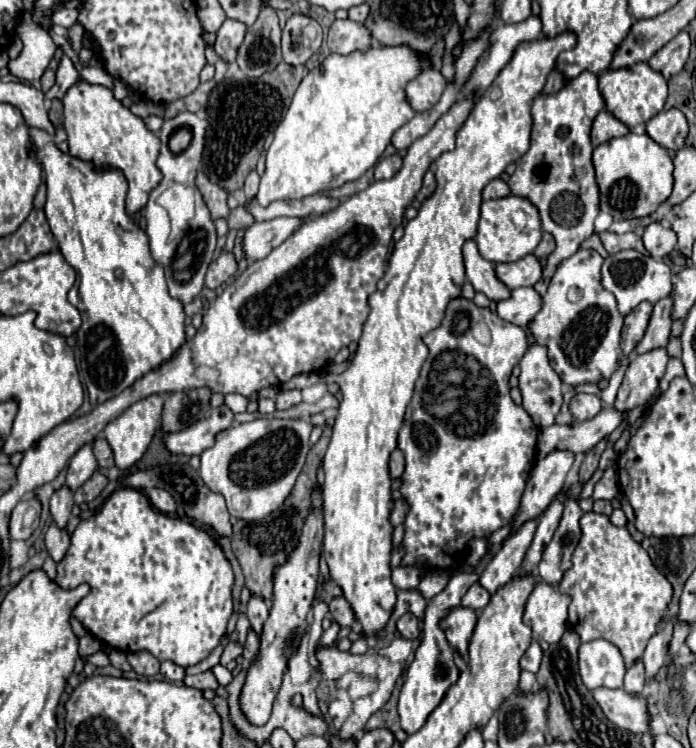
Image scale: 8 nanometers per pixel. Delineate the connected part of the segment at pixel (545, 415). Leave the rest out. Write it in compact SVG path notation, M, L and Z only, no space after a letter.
M536 342L528 346L526 354L520 360L520 370L524 410L532 416L536 426L552 426L562 406L562 380L550 366L548 350Z

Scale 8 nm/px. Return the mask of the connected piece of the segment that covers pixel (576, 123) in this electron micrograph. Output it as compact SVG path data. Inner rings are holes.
M582 72L570 80L560 92L538 96L532 104L532 138L530 150L516 162L516 172L510 176L510 190L514 196L530 200L542 220L542 230L556 238L556 250L546 258L544 276L534 286L544 294L558 264L572 256L580 244L594 234L594 220L598 216L598 184L592 164L590 128L598 112L604 110L604 98L598 90L598 78L592 72Z

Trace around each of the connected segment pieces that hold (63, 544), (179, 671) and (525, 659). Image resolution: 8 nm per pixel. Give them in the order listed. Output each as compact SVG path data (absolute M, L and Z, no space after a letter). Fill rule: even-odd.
M54 524L48 528L46 532L46 550L48 550L48 556L58 564L66 552L68 552L68 544L70 544L70 536L66 530L60 530L56 528Z
M163 661L160 664L160 673L169 681L183 680L186 675L185 668L170 661Z
M532 640L530 648L524 652L524 656L522 656L522 660L520 660L520 666L522 666L524 670L536 674L538 668L540 668L540 662L542 662L542 648L540 648L538 640Z

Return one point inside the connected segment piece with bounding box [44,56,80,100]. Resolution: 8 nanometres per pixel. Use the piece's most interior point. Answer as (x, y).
(67, 75)

